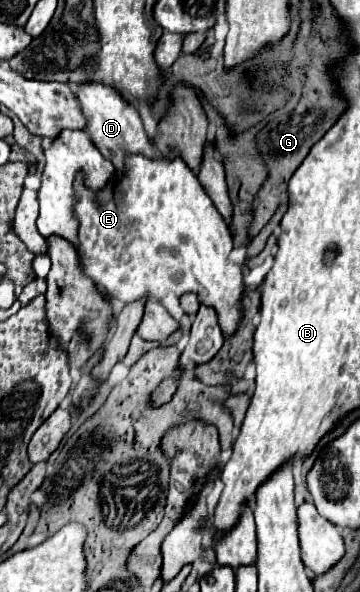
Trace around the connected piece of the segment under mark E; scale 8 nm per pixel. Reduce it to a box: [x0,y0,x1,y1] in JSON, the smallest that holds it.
[75,156,245,338]

